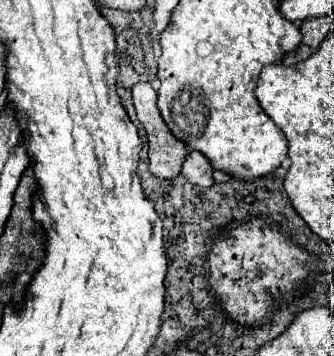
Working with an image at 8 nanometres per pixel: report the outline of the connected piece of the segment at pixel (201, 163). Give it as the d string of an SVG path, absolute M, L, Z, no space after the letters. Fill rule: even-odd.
M191 152L189 156L187 156L187 160L185 160L185 164L183 164L183 176L185 178L189 178L189 182L193 182L193 184L197 184L197 186L201 186L201 188L209 188L209 186L213 186L215 184L215 180L213 180L213 166L211 166L211 162L207 160L207 158L203 158L203 154L201 152Z

